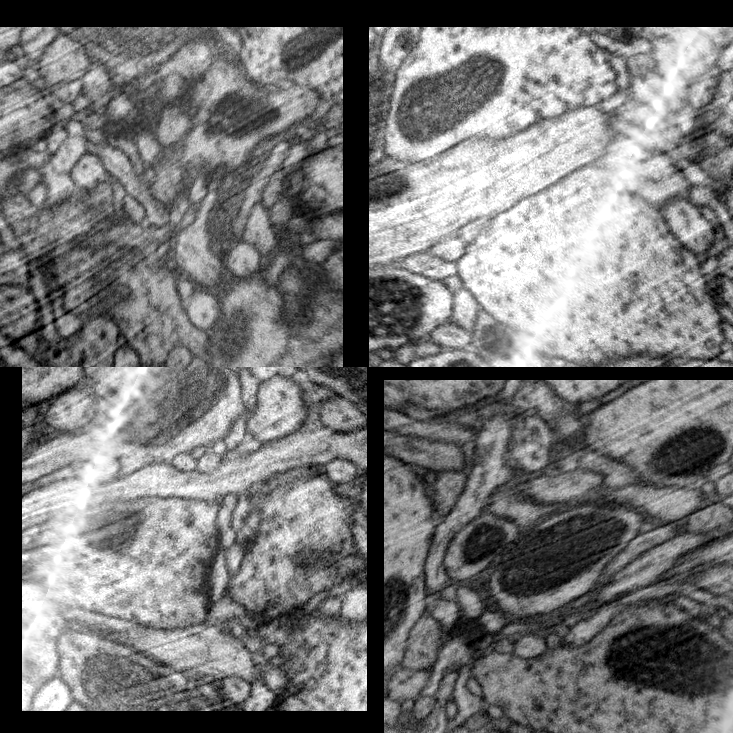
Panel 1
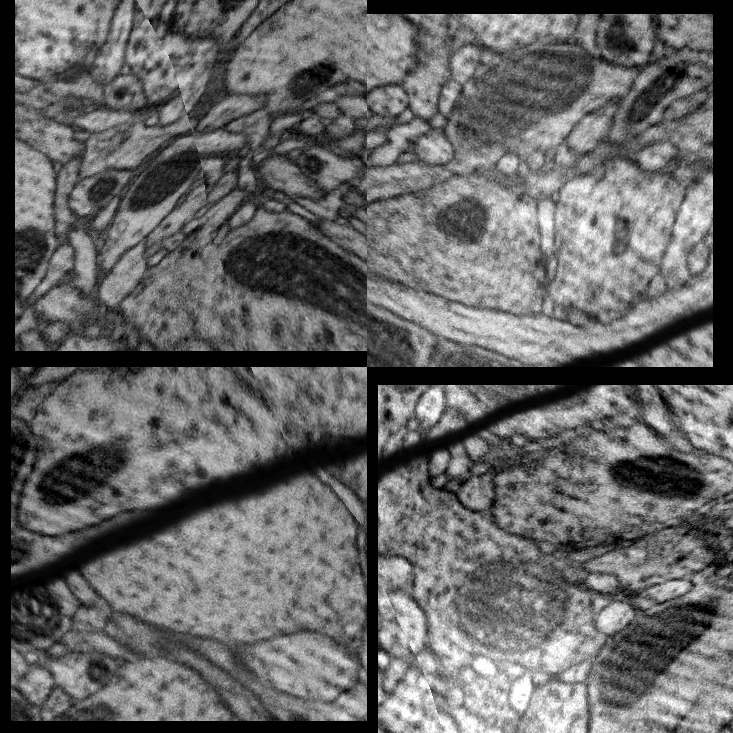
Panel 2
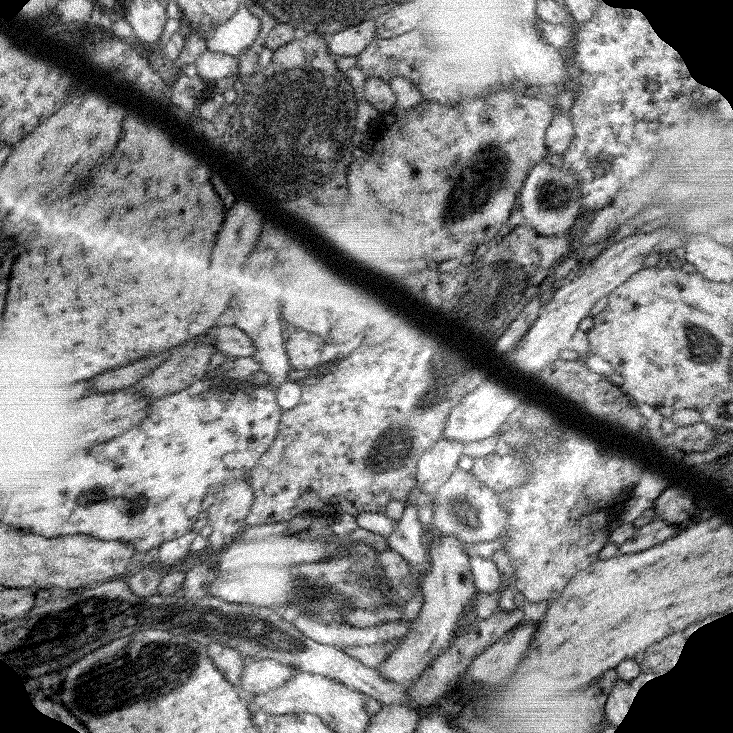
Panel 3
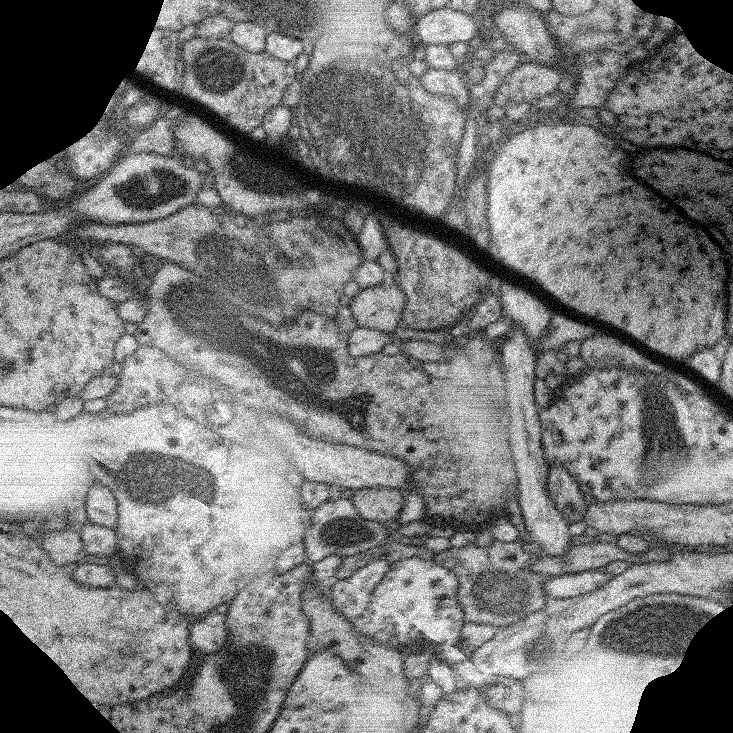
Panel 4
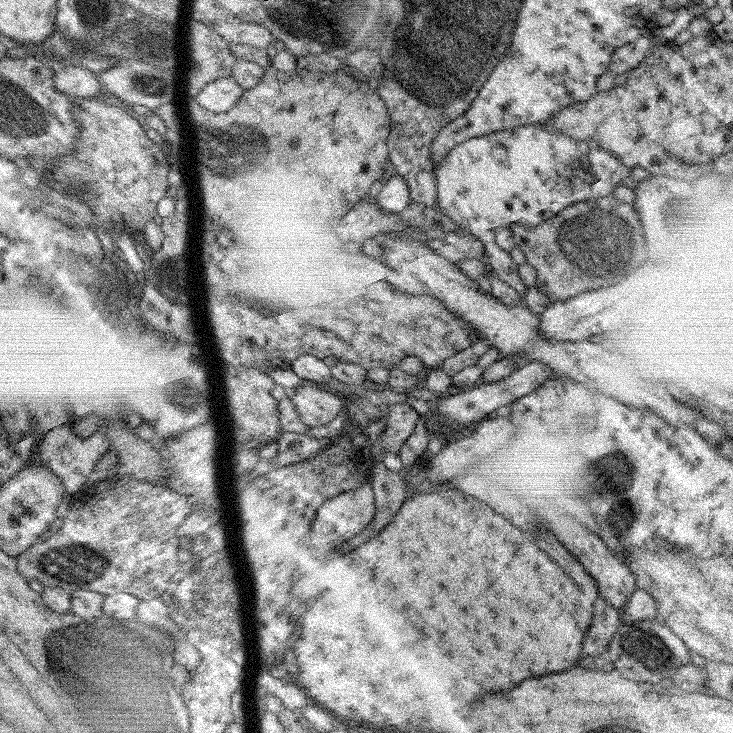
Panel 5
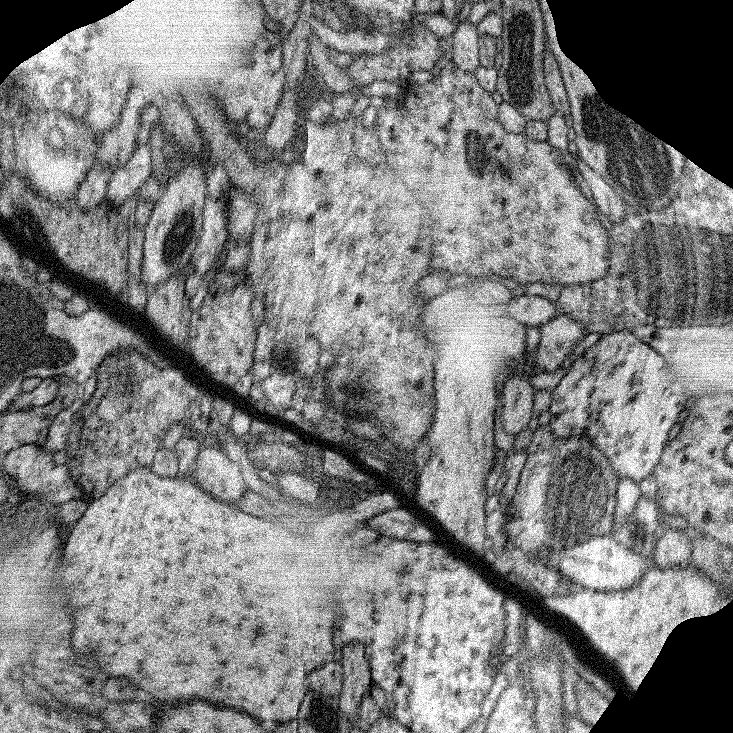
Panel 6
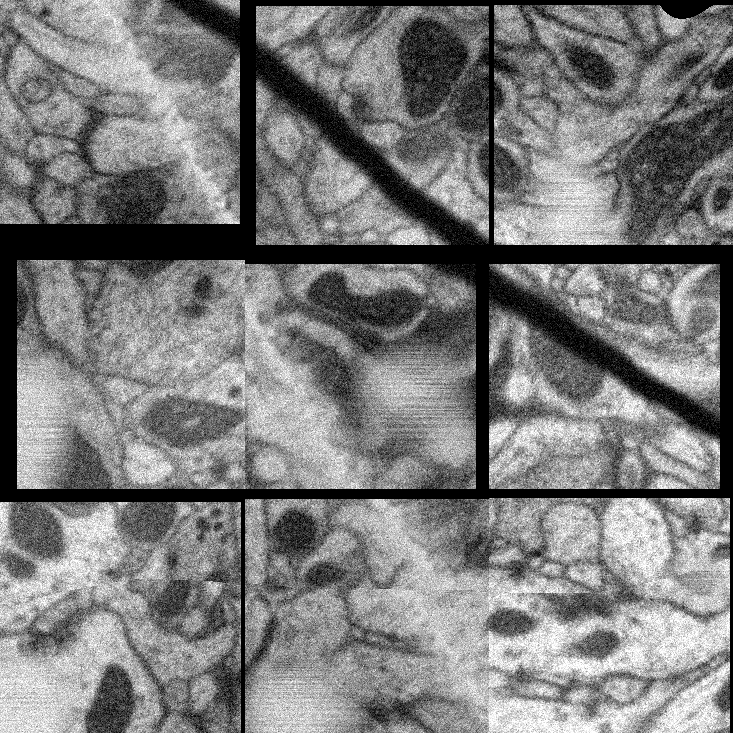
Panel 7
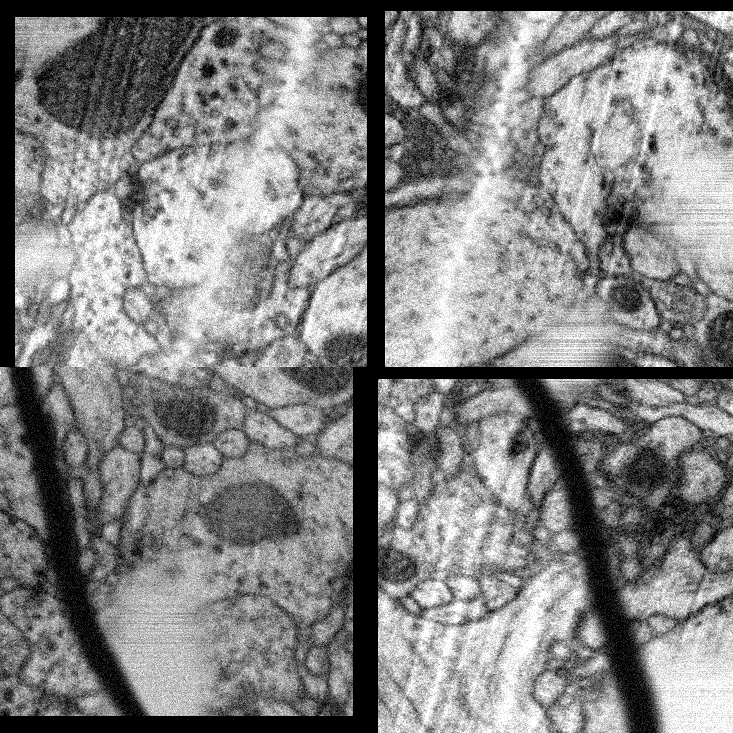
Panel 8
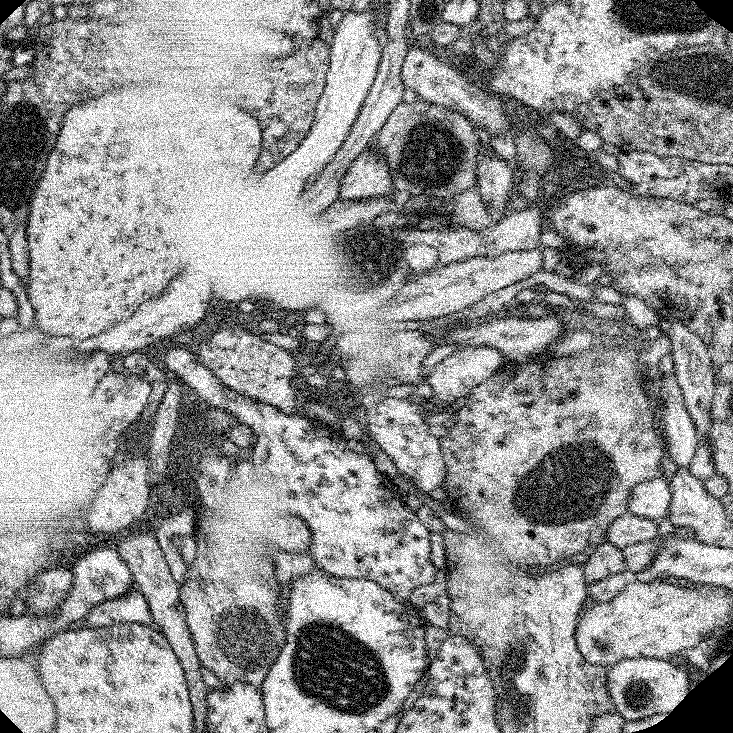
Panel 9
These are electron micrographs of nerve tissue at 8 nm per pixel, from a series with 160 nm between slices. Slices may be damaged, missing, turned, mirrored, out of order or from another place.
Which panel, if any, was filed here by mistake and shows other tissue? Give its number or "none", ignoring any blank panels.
7

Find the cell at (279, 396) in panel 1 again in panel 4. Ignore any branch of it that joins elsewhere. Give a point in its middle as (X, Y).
(197, 520)

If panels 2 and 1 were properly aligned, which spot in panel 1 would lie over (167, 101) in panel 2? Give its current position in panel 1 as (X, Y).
(567, 462)

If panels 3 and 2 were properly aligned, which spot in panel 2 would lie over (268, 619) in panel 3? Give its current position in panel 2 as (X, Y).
(109, 225)

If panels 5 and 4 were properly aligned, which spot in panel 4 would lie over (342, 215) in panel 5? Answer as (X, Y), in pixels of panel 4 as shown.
(309, 511)

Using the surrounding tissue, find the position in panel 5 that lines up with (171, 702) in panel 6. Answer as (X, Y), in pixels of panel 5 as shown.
(508, 711)

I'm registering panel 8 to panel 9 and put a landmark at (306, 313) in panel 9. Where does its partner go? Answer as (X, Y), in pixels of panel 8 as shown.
(722, 457)

